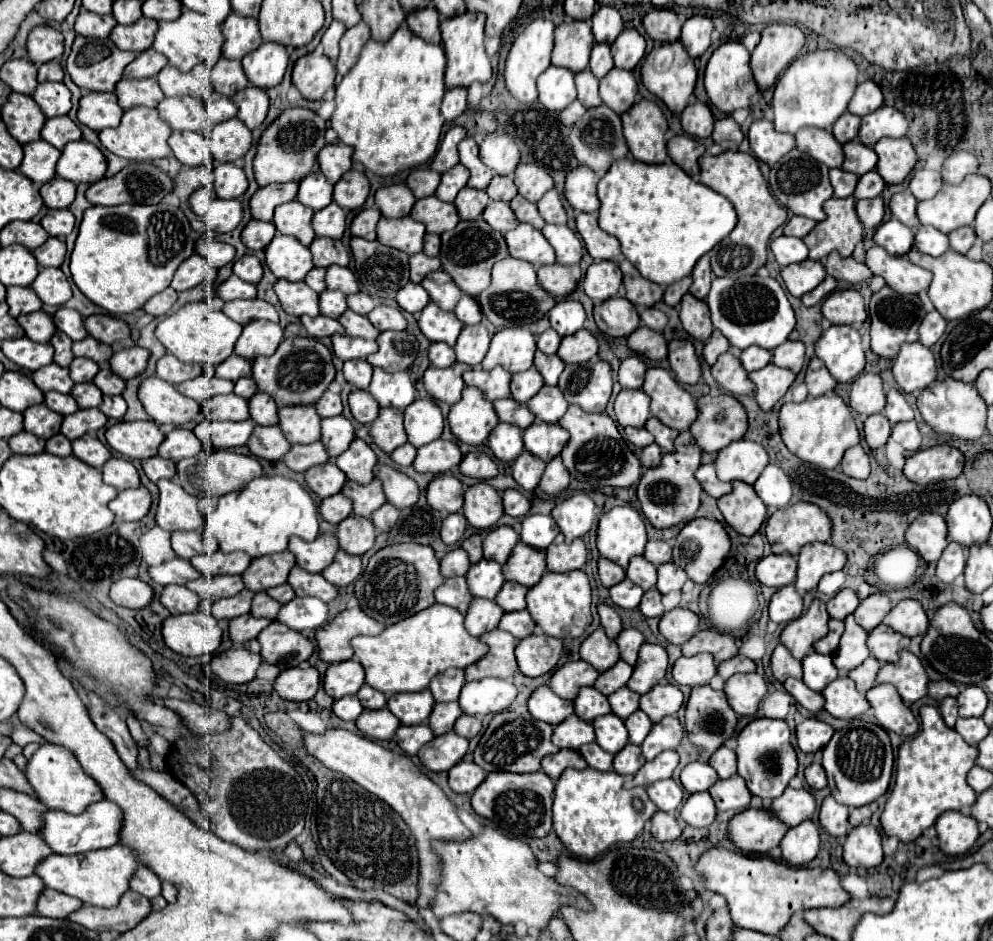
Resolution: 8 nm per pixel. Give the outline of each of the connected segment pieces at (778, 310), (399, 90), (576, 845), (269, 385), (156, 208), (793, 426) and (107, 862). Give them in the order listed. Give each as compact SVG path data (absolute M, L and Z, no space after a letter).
M753 275L743 279L715 279L709 299L705 301L711 309L711 321L715 329L719 329L731 341L731 345L739 349L757 345L771 351L785 343L789 333L795 329L795 313L791 303L783 287L771 277L761 279L759 275Z
M403 23L389 41L381 43L369 39L361 51L355 67L337 85L337 109L331 117L331 127L337 131L339 141L353 147L353 161L363 163L365 169L377 175L395 175L397 171L423 165L437 151L441 139L443 117L439 113L445 93L445 51L443 45L433 45L411 33Z
M565 769L563 775L559 777L557 785L555 785L555 801L553 801L553 829L557 833L557 837L563 841L563 845L577 857L581 859L595 859L597 855L601 855L605 849L609 849L613 843L621 843L621 841L633 841L641 831L645 821L657 811L655 803L649 799L647 791L643 787L631 787L625 789L623 783L627 781L627 777L615 773L615 771L607 771L601 773L597 769Z
M311 337L285 339L271 357L257 357L253 361L253 379L259 391L271 395L277 407L311 405L319 401L333 377L335 367L331 363L331 351L319 339Z
M167 203L159 205L117 205L117 207L89 207L79 225L75 249L71 253L71 275L81 293L95 305L113 315L133 313L141 309L153 295L169 287L175 269L195 253L195 239L191 225L181 209Z
M825 393L821 397L807 397L803 403L785 403L779 411L781 437L787 449L797 455L801 461L833 469L841 463L843 453L849 447L859 445L861 437L855 427L851 409L843 403L837 393Z
M113 845L99 851L89 851L85 855L57 855L51 853L47 859L39 861L35 867L35 875L39 875L45 887L61 891L65 895L77 897L79 901L95 907L113 907L119 903L121 895L129 889L129 879L133 877L139 861L131 849L123 849L123 845Z

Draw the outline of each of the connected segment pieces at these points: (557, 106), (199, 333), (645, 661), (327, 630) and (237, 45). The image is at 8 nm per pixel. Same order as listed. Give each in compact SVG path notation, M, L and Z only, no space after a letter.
M555 65L541 73L541 77L537 79L537 89L543 107L551 111L563 111L571 101L575 101L577 91L573 75L573 71Z
M207 301L187 303L181 309L177 309L173 315L165 317L157 329L157 339L165 345L165 353L173 353L183 363L209 363L217 367L223 359L227 359L233 353L233 347L241 335L241 325L233 319L229 319L225 313L211 309Z
M643 643L643 649L639 649L639 659L633 667L633 675L627 687L643 695L663 681L665 671L667 671L667 651L661 645Z
M361 607L341 611L331 623L323 625L317 633L319 657L327 663L341 663L353 657L351 639L357 635L379 635L385 629L383 623L367 617Z
M231 13L227 17L227 21L223 23L223 35L223 57L231 59L243 59L247 53L255 51L263 43L257 19L243 17L239 13Z

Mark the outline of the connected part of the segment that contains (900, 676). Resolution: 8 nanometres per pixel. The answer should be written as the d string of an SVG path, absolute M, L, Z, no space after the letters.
M909 651L899 653L897 663L885 663L879 669L877 683L891 683L899 691L901 699L911 705L917 699L927 695L929 677L925 673L923 663Z

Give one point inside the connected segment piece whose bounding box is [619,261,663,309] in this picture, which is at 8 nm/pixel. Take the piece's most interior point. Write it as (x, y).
(642, 293)

